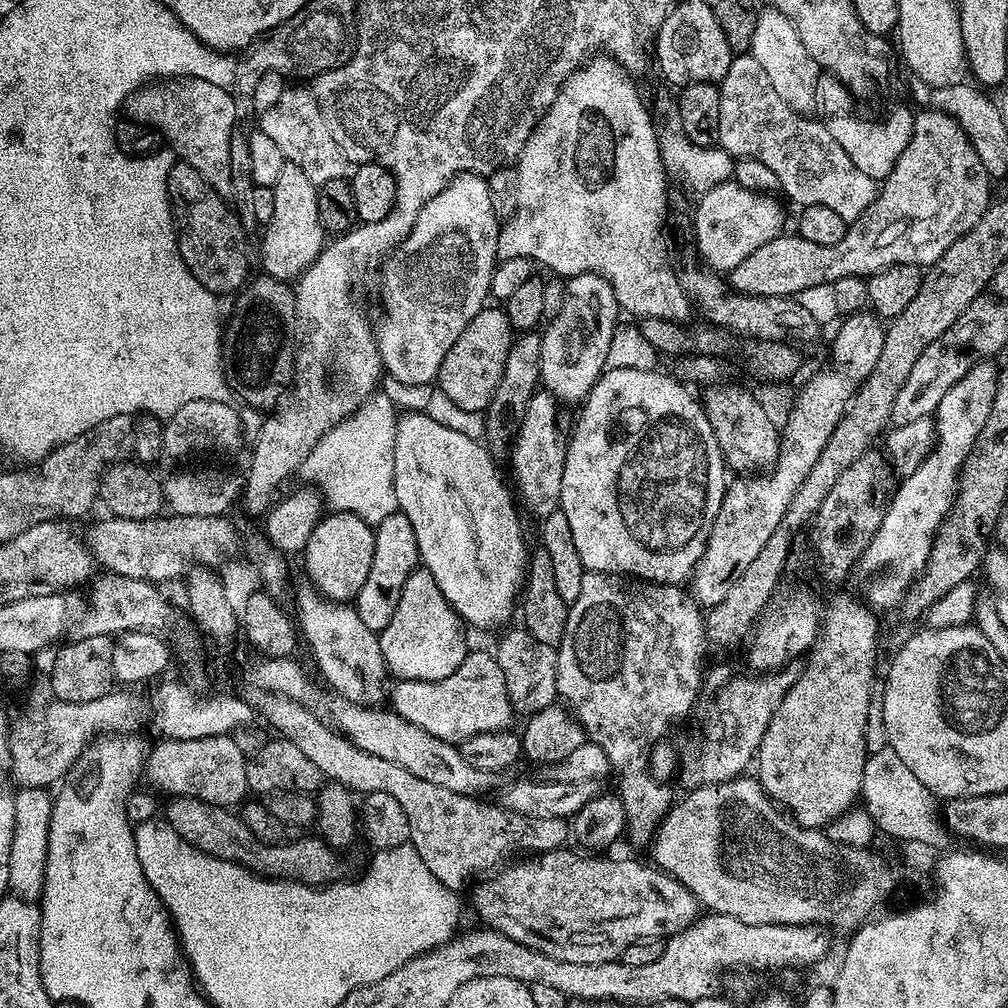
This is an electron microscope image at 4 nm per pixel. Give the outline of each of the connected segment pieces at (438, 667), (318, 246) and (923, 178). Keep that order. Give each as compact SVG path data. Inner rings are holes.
M417 566L402 586L402 598L398 598L398 610L390 618L390 626L378 633L384 662L393 677L402 680L441 680L467 658L470 651L466 625L453 610L450 602L438 588L434 574L423 566Z
M285 163L279 175L274 194L274 218L263 229L264 268L267 275L275 280L295 281L311 264L320 257L326 247L326 229L320 221L318 185L298 165Z
M929 107L928 112L915 113L916 121L912 127L912 137L902 150L894 170L885 176L879 185L874 202L858 219L848 225L848 233L842 242L834 242L830 246L818 246L818 242L810 242L806 237L793 234L775 236L766 246L758 246L750 258L745 258L730 273L730 284L735 291L746 295L778 295L797 297L799 292L812 286L823 284L835 285L837 280L851 276L865 278L883 268L895 264L919 264L931 266L958 242L986 214L993 203L993 177L988 175L986 166L982 166L982 158L978 158L978 150L970 142L970 138L962 130L962 126L949 113L938 108Z

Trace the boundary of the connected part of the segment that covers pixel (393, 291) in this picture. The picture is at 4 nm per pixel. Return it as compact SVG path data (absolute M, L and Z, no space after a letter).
M461 172L456 176L444 189L434 198L430 198L430 202L422 208L422 214L418 216L418 222L414 224L410 230L410 234L404 239L403 244L395 249L394 257L396 261L388 268L388 277L384 280L384 321L378 324L375 329L376 338L380 345L380 359L383 367L397 380L400 384L428 384L437 379L440 375L440 367L444 359L468 326L472 319L482 311L489 303L490 293L492 291L492 275L498 263L496 251L498 250L498 238L502 227L502 220L496 217L496 204L494 201L494 193L483 175L475 172Z

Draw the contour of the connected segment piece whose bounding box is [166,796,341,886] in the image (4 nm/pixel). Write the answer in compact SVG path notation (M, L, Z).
M173 796L167 801L168 816L166 822L190 846L222 858L226 862L240 864L250 872L265 878L281 880L300 880L304 884L323 886L341 879L338 852L323 839L308 836L297 838L286 844L267 844L262 842L246 826L243 815L236 816L231 807L222 804L211 804L205 800L196 800L192 796Z

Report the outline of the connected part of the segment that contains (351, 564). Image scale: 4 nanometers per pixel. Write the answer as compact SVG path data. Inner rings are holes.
M332 512L325 515L310 534L308 544L302 553L308 567L308 577L315 587L330 600L341 602L355 601L358 590L366 586L366 578L374 562L374 542L376 533L368 524L353 512Z

